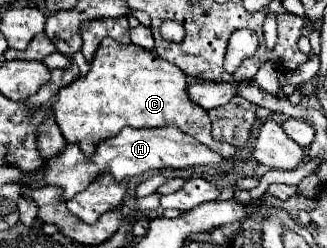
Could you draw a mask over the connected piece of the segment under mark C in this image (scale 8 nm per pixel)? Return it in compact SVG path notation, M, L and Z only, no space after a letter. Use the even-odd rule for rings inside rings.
M111 37L101 41L91 61L89 73L59 89L53 103L53 113L65 141L77 145L87 159L93 157L101 141L111 139L123 127L147 129L175 125L225 159L230 159L237 151L235 146L213 139L207 111L191 103L187 97L187 81L181 69L167 63L165 59L159 59L151 51L145 51L137 45L117 43Z

